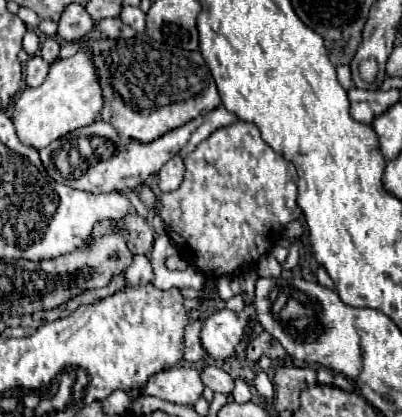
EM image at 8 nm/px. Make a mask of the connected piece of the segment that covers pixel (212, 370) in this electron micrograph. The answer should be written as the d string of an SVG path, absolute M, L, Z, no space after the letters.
M204 366L200 370L200 378L204 382L204 386L212 388L214 392L222 392L222 394L230 394L234 390L234 380L230 378L230 374L218 366Z

